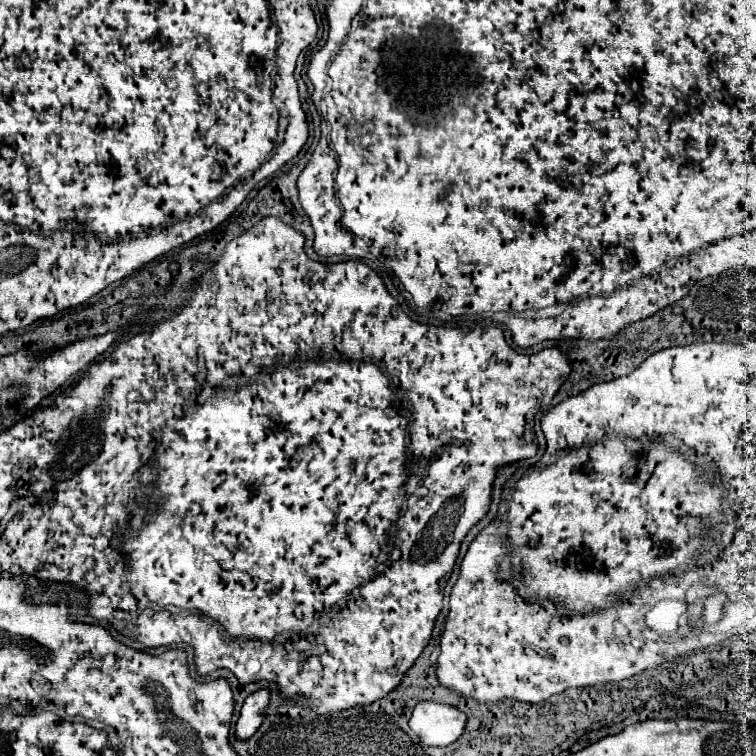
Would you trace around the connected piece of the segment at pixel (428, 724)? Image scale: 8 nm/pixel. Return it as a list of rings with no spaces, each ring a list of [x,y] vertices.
[[[418,702],[410,728],[420,736],[420,740],[428,746],[448,746],[456,742],[466,726],[466,714],[454,706],[440,702]]]

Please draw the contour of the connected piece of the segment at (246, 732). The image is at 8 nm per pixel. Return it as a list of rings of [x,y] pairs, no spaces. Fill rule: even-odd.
[[[258,690],[258,692],[250,694],[244,700],[240,718],[236,720],[236,726],[234,726],[236,740],[242,740],[244,742],[244,740],[250,740],[254,736],[254,732],[262,724],[264,710],[268,706],[268,698],[270,698],[270,692],[268,690]]]

